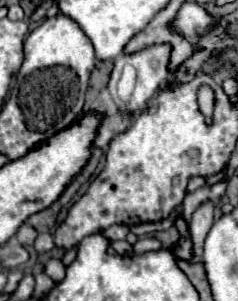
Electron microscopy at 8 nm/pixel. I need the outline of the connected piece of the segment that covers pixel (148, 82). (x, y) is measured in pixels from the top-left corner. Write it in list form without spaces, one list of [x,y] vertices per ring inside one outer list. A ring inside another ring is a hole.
[[[152,44],[152,46],[146,46],[138,52],[122,54],[120,58],[114,60],[114,70],[112,70],[108,88],[110,88],[110,94],[112,94],[112,98],[120,110],[136,114],[146,106],[146,102],[156,94],[160,84],[168,78],[170,54],[172,54],[170,44]],[[124,64],[132,64],[138,72],[136,88],[126,102],[116,92],[116,84],[120,80],[120,72],[122,72]]]

